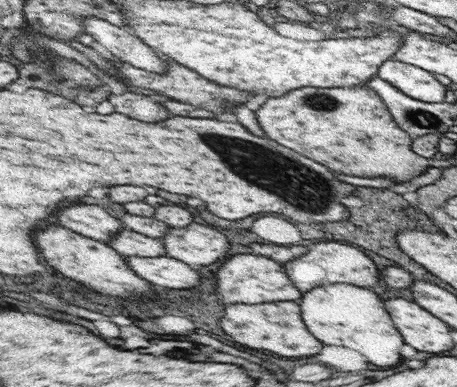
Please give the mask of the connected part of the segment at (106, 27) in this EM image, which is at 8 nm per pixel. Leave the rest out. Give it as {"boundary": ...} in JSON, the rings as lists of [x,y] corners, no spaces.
{"boundary":[[[86,18],[85,26],[87,33],[110,50],[118,60],[157,74],[167,72],[165,61],[127,27],[121,28],[100,18]]]}

